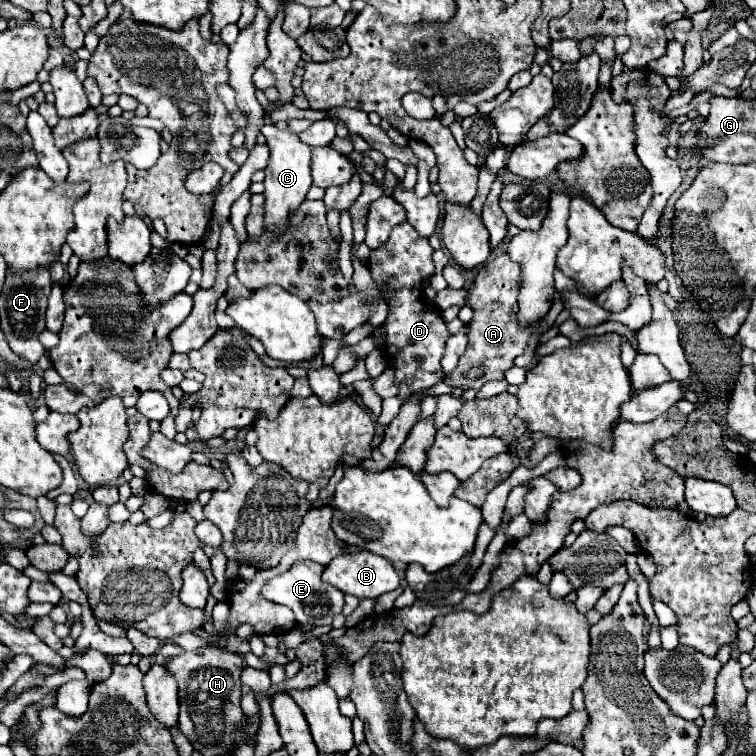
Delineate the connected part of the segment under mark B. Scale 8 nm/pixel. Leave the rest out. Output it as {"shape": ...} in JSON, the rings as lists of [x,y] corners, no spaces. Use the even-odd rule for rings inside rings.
{"shape":[[[357,551],[357,553],[349,553],[349,555],[339,555],[335,557],[323,571],[323,581],[337,587],[343,593],[351,593],[359,599],[371,597],[377,599],[381,593],[393,591],[399,587],[399,575],[393,569],[391,561],[383,559],[381,555],[375,555],[371,551]]]}

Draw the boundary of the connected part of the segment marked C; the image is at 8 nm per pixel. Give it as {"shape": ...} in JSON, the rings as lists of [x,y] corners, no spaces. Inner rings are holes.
{"shape":[[[269,125],[261,131],[267,137],[269,147],[269,165],[265,167],[265,229],[271,229],[275,233],[281,233],[287,225],[287,215],[291,209],[295,209],[307,195],[311,187],[311,147],[307,147],[299,135],[291,133],[289,129],[281,131],[281,137],[269,137]]]}

